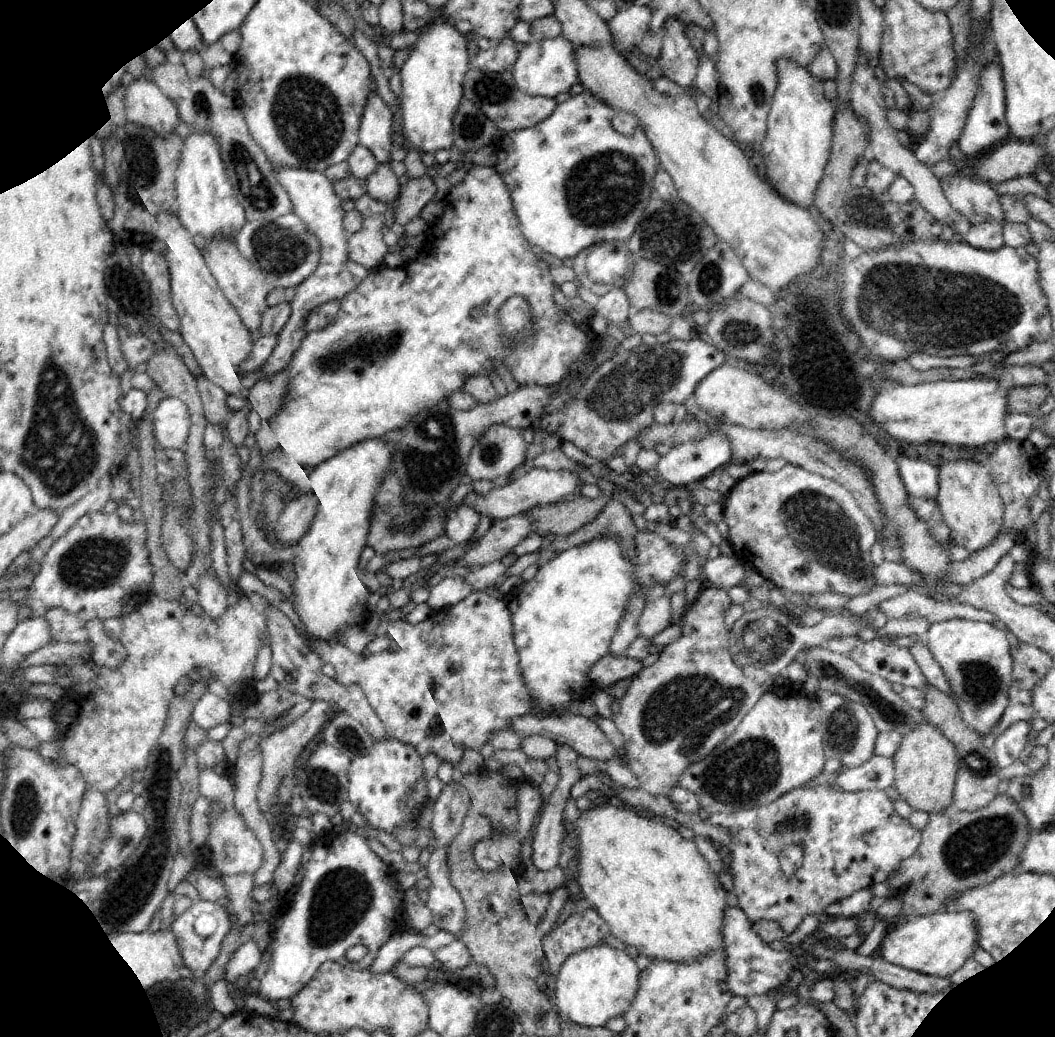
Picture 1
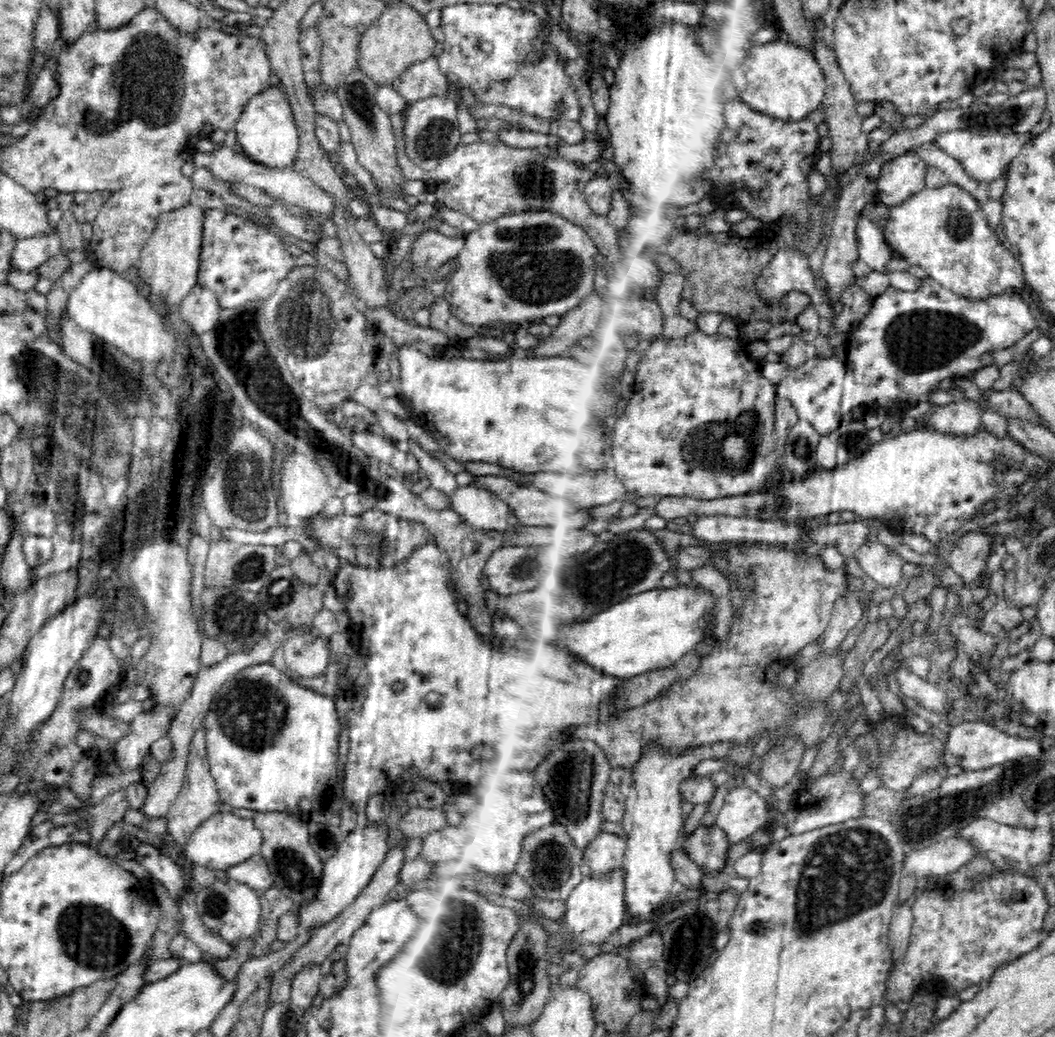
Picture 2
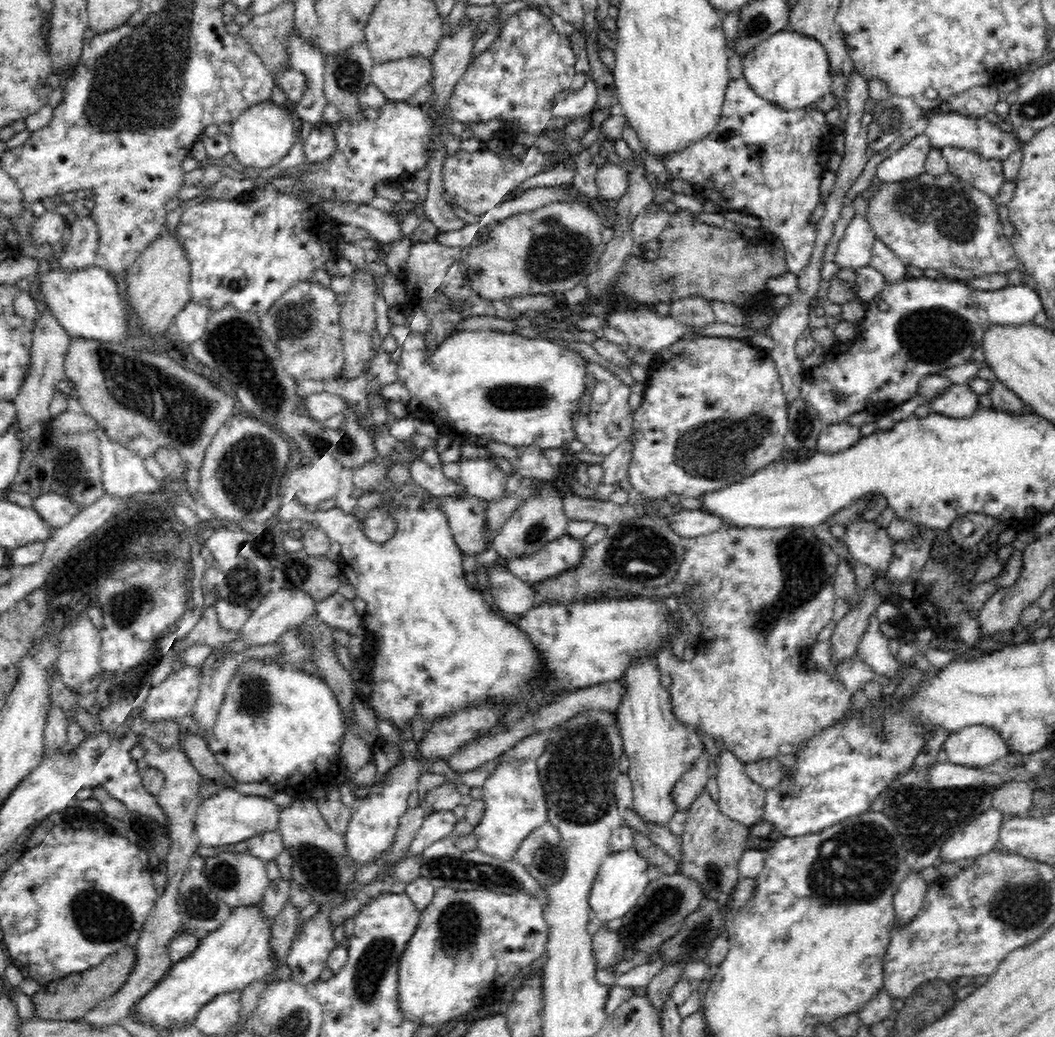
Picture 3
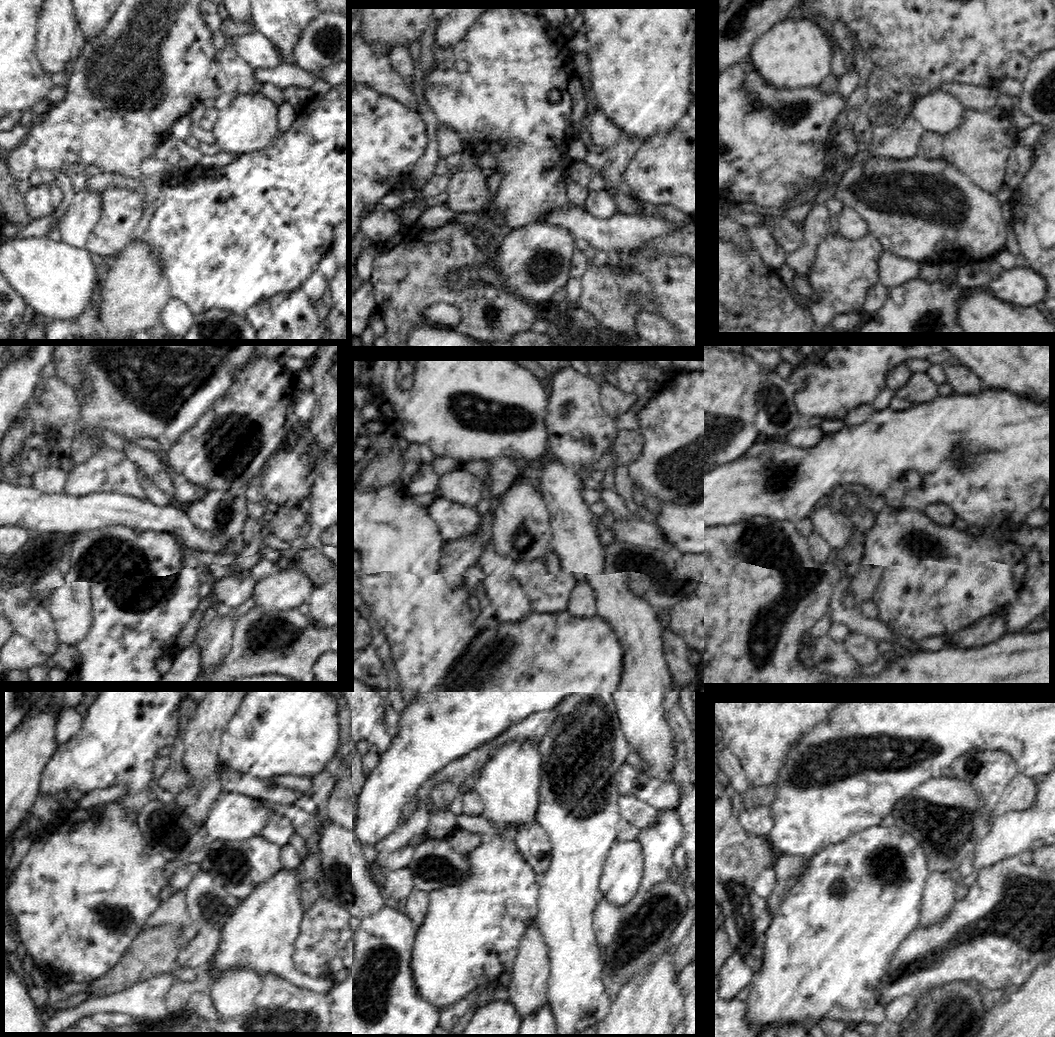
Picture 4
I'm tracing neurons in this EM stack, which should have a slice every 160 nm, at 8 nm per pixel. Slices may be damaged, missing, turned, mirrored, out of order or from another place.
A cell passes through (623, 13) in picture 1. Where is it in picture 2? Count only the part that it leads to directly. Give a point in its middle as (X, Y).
(162, 794)

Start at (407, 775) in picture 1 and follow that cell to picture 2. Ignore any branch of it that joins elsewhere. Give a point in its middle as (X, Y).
(909, 341)

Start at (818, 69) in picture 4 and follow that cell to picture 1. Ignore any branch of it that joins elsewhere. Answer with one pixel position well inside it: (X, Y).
(592, 986)

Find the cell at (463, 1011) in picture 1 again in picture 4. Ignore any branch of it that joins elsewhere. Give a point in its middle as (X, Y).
(905, 145)

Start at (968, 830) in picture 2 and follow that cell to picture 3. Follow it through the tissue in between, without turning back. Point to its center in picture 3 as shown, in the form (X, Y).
(1051, 840)

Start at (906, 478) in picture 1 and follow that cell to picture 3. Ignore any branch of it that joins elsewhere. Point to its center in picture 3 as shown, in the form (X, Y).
(189, 325)

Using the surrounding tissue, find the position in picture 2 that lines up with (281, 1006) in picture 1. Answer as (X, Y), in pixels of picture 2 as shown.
(1028, 309)

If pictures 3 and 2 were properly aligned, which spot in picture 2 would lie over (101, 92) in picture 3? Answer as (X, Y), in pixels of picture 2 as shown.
(105, 91)

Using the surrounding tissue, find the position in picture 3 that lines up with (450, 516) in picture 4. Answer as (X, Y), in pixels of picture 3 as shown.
(467, 492)

